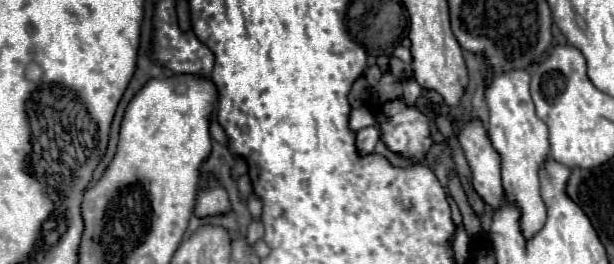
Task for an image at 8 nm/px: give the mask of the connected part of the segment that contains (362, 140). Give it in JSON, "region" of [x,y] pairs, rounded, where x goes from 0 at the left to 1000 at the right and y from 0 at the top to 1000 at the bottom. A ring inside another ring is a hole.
{"region":[[[596,477],[590,492],[583,492],[583,523],[580,523],[580,553],[590,583],[603,583],[609,576],[609,553],[616,538],[619,508],[616,508],[616,485],[612,477]]]}

